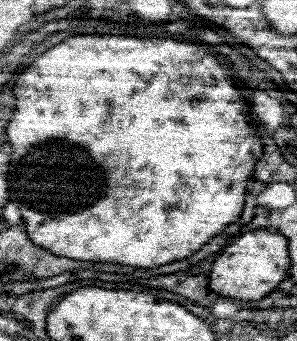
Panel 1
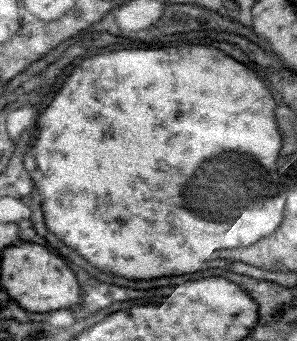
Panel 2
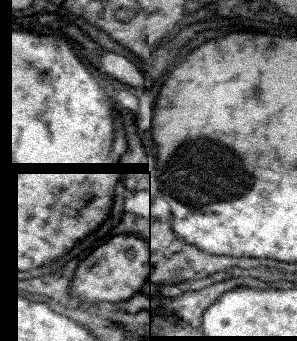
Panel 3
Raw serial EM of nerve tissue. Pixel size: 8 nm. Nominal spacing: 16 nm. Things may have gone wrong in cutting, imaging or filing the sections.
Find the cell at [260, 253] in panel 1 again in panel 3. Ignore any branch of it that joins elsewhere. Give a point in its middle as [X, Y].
[114, 272]

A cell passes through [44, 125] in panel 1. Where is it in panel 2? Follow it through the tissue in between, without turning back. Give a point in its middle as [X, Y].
[152, 164]

